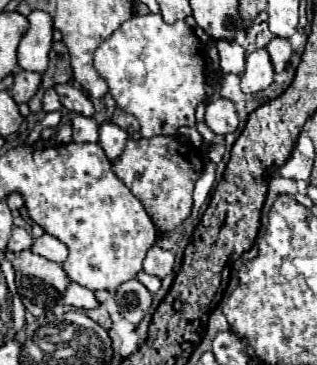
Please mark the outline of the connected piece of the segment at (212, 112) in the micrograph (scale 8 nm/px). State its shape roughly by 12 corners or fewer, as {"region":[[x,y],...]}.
{"region":[[218,97],[206,105],[206,125],[218,135],[236,131],[232,101]]}

